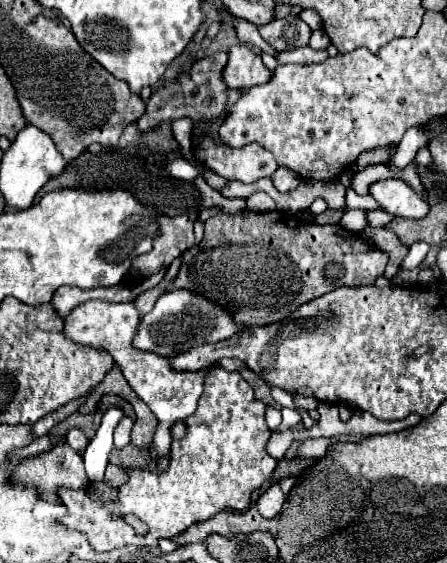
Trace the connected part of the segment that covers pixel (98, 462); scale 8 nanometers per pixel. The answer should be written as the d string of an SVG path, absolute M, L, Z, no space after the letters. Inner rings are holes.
M109 409L101 419L101 425L99 425L95 437L91 439L89 447L83 453L85 471L87 471L87 477L91 483L103 481L103 473L109 463L109 453L113 449L113 429L121 417L123 417L123 413L119 409Z

